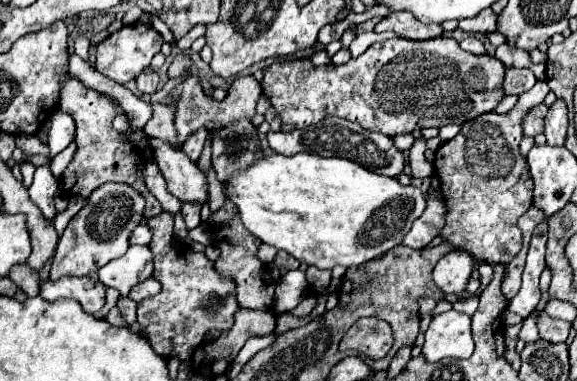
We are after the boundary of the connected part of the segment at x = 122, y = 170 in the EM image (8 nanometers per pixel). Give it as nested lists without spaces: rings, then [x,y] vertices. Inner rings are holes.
[[[63,75],[63,87],[59,93],[59,109],[67,111],[75,119],[75,125],[77,125],[77,135],[75,135],[77,153],[71,159],[71,163],[67,165],[67,169],[63,171],[63,177],[61,177],[63,193],[89,197],[95,187],[99,187],[107,181],[127,183],[143,193],[145,201],[147,201],[143,215],[145,217],[159,215],[163,209],[161,209],[159,201],[145,189],[145,183],[141,177],[141,169],[143,169],[145,161],[141,159],[139,149],[133,143],[123,141],[117,135],[117,131],[113,131],[113,127],[111,127],[111,121],[117,115],[115,103],[109,97],[97,93],[95,89],[85,87],[79,79],[75,79],[71,75]]]

